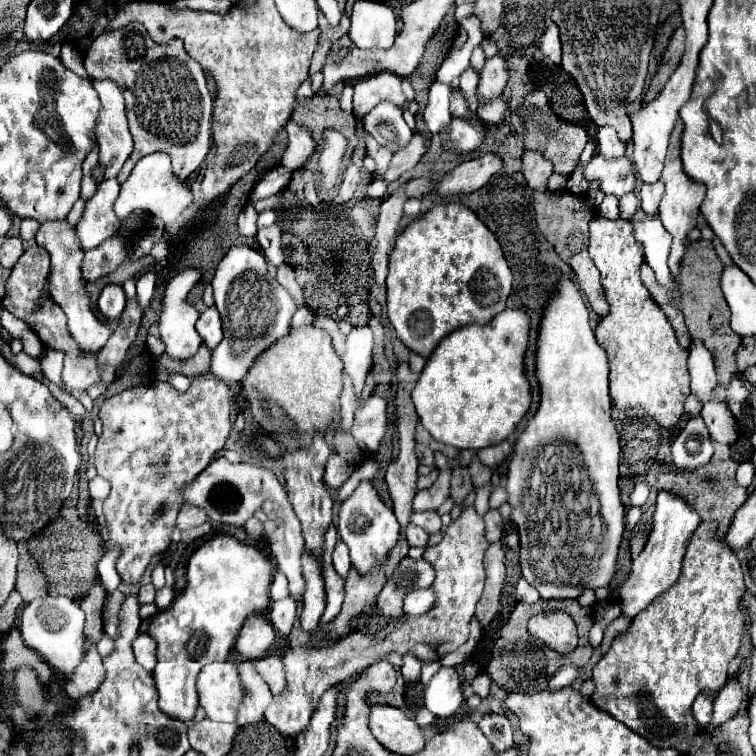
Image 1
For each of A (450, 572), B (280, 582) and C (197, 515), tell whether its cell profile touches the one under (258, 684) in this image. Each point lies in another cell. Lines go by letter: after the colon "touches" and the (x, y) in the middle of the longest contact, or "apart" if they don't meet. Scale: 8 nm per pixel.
A: touches (265, 708)
B: apart
C: apart

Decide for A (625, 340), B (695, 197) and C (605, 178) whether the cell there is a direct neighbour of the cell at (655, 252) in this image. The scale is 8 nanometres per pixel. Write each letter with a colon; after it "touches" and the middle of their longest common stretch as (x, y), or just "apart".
A: touches (639, 241)
B: touches (670, 245)
C: apart

